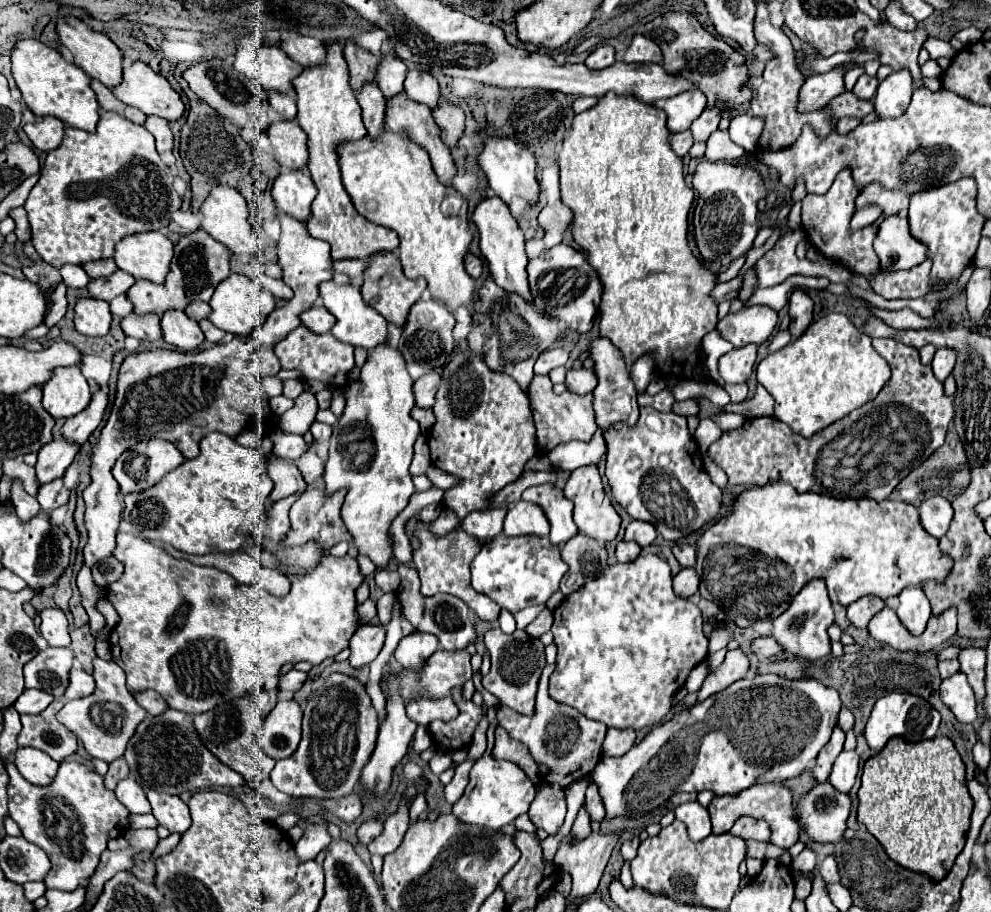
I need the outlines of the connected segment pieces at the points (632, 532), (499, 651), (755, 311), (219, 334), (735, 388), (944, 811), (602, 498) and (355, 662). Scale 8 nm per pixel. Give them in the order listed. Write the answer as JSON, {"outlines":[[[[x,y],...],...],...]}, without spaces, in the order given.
{"outlines":[[[[632,520],[624,534],[624,540],[634,540],[640,546],[648,546],[654,538],[656,538],[656,528],[652,524],[640,522],[640,520]]],[[[500,628],[488,630],[484,634],[486,650],[492,658],[490,672],[482,678],[482,686],[492,692],[502,706],[512,708],[518,714],[534,714],[534,696],[540,672],[544,668],[544,646],[538,638],[528,636],[524,630],[516,630],[514,634],[504,634]]],[[[750,306],[728,312],[716,326],[720,336],[736,348],[746,344],[762,344],[774,332],[778,314],[770,306]]],[[[202,320],[202,322],[200,322],[200,328],[202,328],[206,340],[212,342],[212,344],[218,344],[218,342],[224,338],[224,332],[222,332],[220,328],[216,328],[210,320]]],[[[726,384],[724,390],[730,394],[732,402],[742,402],[742,400],[746,400],[746,394],[748,394],[746,384]]],[[[936,736],[932,740],[908,742],[904,738],[890,738],[888,744],[872,758],[864,762],[862,784],[858,790],[858,822],[884,846],[886,854],[900,866],[924,872],[934,880],[942,880],[956,856],[962,852],[966,842],[966,832],[970,826],[972,798],[966,788],[964,762],[954,748],[952,740],[946,736]]],[[[596,466],[576,468],[564,486],[564,496],[574,502],[574,522],[578,526],[580,534],[590,536],[594,540],[602,540],[602,542],[610,542],[616,538],[616,534],[620,530],[620,516],[604,494],[604,486],[602,486]]],[[[362,624],[350,640],[350,666],[362,668],[370,664],[382,650],[386,630],[380,624]]]]}

